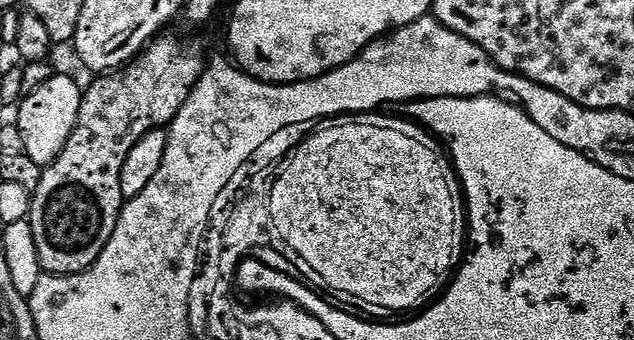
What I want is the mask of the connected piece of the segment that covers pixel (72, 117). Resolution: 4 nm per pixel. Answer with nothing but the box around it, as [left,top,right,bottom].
[17,74,83,166]

